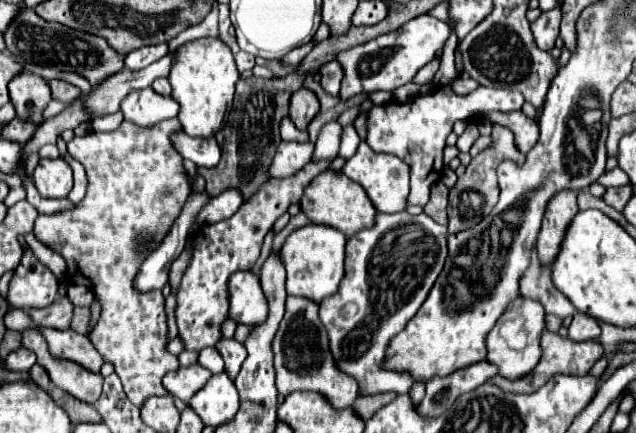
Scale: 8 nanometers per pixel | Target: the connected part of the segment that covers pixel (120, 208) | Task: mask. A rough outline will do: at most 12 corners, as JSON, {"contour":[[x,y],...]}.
{"contour":[[178,118],[68,142],[72,212],[38,216],[68,282],[100,298],[90,340],[138,408],[168,396],[162,292],[144,260],[190,194]]}

